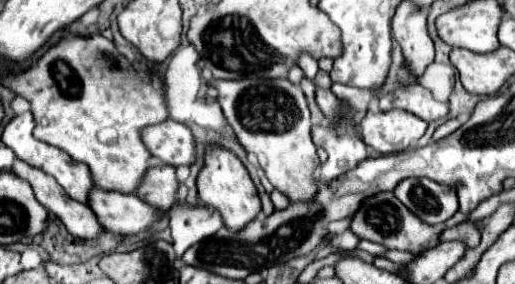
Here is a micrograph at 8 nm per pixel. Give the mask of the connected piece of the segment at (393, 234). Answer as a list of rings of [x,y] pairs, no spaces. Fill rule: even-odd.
[[[376,193],[370,195],[362,201],[360,209],[354,213],[352,223],[350,223],[350,231],[356,233],[362,239],[374,241],[374,243],[382,243],[388,249],[400,249],[400,251],[410,251],[410,253],[422,253],[428,251],[430,247],[438,245],[438,235],[446,229],[446,227],[454,227],[458,223],[462,223],[466,219],[464,213],[456,213],[452,219],[448,219],[446,223],[440,225],[426,225],[424,221],[420,221],[414,213],[410,213],[392,193]]]

